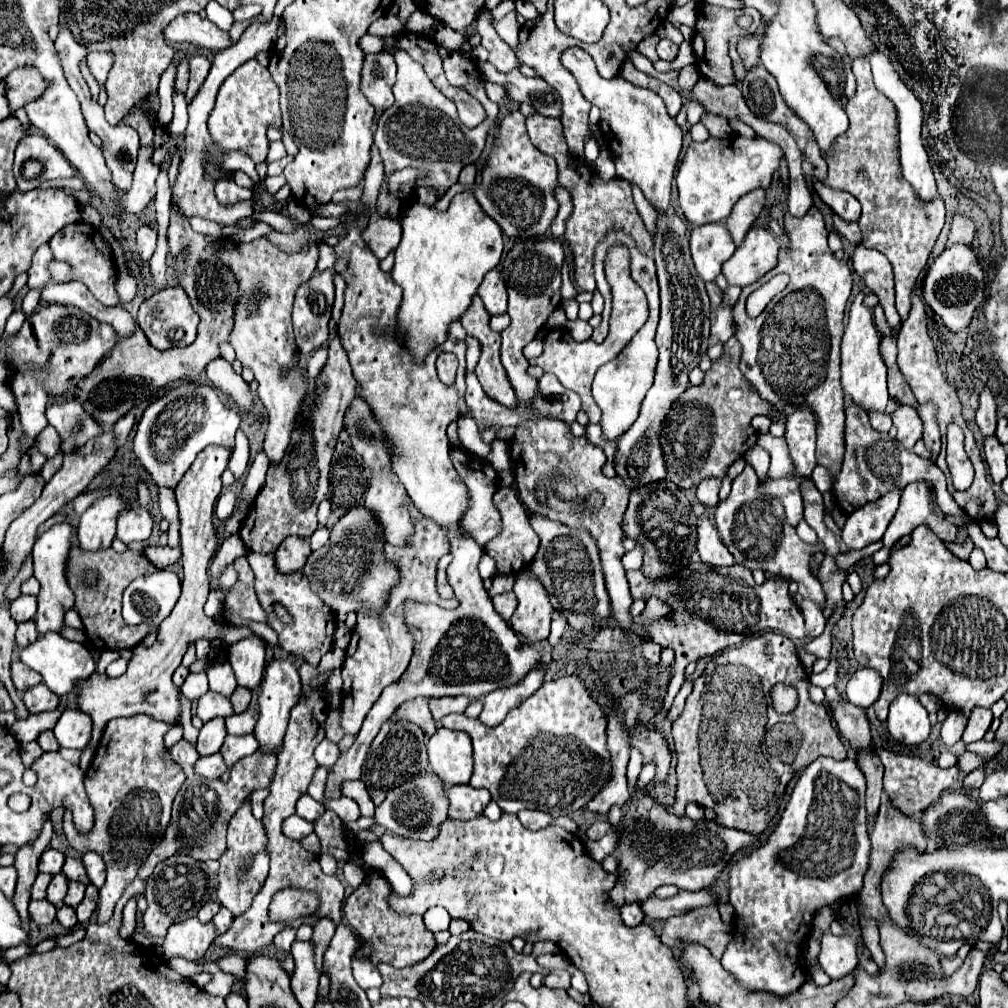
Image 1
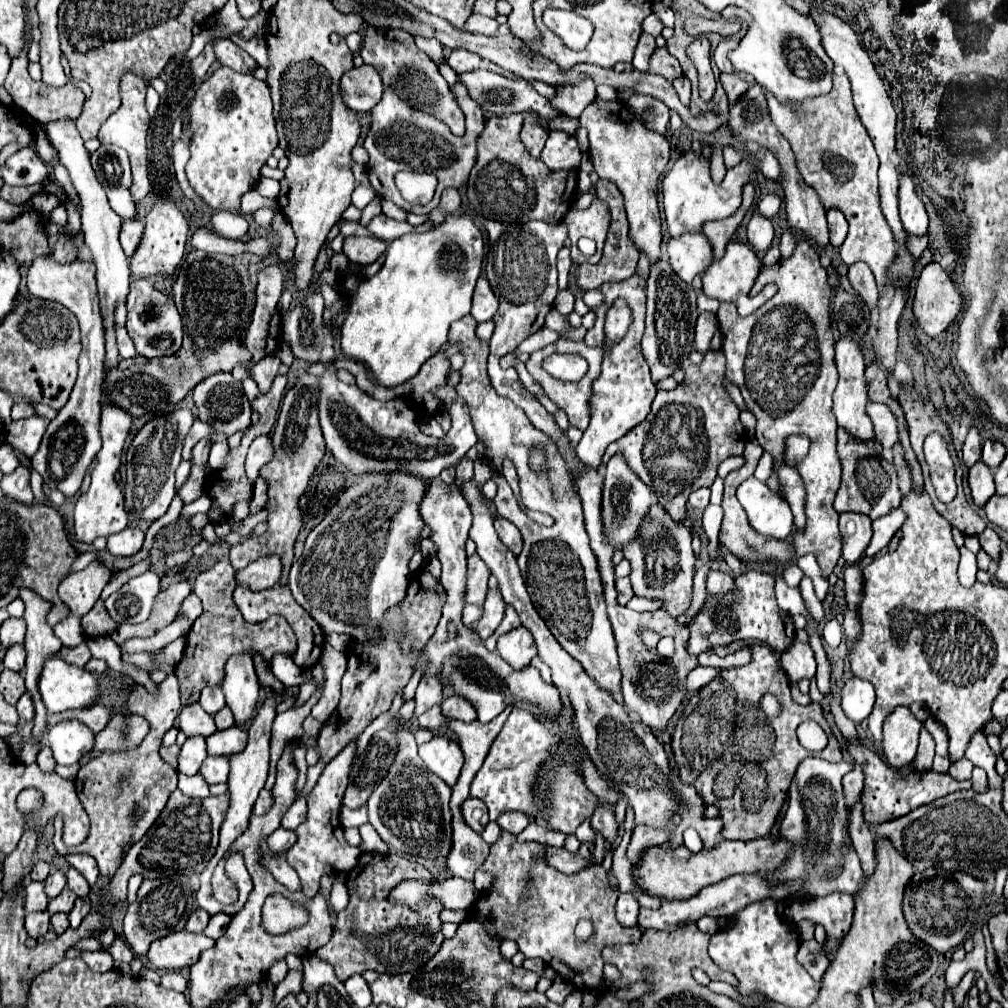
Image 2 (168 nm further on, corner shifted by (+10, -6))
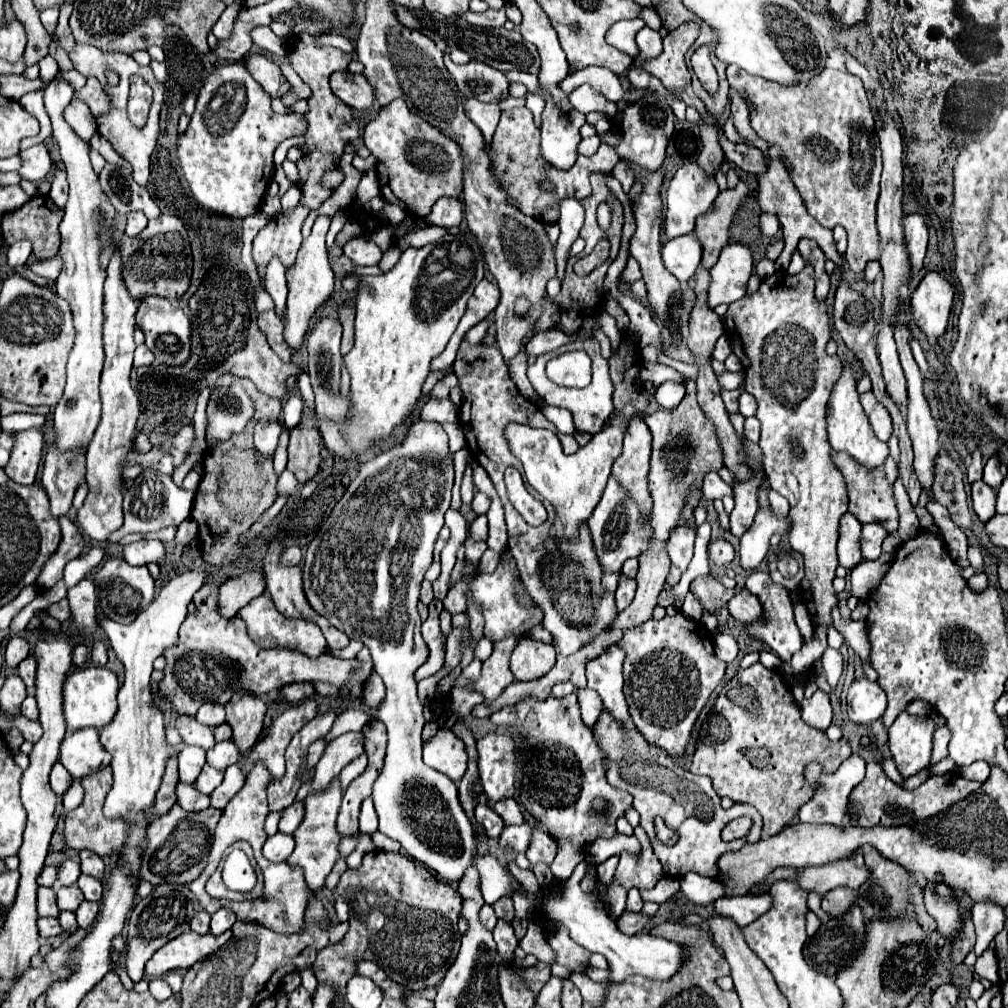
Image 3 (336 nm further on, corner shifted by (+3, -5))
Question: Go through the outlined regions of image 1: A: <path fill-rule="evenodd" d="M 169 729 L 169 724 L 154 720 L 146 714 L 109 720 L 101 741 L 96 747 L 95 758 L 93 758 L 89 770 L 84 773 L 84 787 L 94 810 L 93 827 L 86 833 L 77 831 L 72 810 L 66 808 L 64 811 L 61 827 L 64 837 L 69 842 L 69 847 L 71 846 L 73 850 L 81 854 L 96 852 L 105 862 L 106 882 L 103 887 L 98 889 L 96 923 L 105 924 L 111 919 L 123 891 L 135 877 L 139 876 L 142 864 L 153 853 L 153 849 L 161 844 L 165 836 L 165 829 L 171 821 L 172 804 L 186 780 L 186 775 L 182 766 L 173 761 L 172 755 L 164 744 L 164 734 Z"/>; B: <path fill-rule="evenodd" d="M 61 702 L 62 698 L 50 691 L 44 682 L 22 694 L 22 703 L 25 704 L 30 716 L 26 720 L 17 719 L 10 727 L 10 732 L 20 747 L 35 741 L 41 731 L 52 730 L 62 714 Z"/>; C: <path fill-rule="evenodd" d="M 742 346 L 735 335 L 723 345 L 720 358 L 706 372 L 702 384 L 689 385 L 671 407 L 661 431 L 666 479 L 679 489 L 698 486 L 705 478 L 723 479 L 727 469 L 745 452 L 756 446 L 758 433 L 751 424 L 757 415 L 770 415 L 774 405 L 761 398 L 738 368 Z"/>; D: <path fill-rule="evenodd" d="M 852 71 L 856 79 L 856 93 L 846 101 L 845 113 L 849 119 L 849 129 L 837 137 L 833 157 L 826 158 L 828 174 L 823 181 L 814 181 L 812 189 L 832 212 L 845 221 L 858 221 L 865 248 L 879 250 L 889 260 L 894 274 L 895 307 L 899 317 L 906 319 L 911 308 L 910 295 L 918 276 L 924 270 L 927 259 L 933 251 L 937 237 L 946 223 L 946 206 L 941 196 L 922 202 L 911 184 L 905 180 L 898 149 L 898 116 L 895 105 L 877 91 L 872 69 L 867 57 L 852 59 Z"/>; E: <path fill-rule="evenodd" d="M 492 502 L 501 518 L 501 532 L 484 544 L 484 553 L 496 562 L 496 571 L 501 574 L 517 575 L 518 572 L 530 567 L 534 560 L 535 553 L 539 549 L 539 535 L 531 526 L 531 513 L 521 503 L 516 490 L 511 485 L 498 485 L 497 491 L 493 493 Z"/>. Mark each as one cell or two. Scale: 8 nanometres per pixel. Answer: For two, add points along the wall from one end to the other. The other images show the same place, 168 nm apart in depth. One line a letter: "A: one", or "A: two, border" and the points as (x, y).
A: one
B: two, border (61, 706), (45, 711), (30, 715)
C: one
D: two, border (821, 182), (829, 187), (848, 191), (856, 199), (861, 206), (858, 220)
E: one

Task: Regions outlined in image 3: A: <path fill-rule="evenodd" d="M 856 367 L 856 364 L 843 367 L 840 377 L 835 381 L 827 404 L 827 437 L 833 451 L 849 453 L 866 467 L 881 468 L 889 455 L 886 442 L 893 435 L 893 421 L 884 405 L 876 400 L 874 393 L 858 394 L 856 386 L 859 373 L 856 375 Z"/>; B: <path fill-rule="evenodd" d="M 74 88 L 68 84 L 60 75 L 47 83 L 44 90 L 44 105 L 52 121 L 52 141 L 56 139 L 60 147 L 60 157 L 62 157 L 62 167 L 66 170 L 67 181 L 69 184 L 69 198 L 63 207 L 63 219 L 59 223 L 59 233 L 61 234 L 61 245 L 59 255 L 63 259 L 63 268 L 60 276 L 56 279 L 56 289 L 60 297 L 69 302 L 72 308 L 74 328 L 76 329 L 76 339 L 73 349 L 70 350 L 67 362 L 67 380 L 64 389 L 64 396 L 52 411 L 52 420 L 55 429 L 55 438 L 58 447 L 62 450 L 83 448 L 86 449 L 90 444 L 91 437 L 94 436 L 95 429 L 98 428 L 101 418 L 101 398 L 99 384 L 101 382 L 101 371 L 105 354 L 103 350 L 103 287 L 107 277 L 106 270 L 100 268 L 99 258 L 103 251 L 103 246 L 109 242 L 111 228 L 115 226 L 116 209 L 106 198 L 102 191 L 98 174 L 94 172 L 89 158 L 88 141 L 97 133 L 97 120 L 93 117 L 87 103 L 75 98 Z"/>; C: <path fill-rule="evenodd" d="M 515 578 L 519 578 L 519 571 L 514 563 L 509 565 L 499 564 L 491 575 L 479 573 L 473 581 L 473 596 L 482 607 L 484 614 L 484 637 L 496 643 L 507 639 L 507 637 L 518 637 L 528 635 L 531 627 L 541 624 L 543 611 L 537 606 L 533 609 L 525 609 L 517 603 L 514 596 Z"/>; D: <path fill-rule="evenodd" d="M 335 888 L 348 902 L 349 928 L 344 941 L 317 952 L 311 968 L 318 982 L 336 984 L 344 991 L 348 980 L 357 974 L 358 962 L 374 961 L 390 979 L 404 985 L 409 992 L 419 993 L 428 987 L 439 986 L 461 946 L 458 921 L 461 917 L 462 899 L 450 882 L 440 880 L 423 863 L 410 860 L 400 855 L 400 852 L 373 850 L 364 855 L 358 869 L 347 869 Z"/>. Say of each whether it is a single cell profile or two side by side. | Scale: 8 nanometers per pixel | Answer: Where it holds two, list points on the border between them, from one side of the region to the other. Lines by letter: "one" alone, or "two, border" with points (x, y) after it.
A: two, border (860, 394), (859, 402), (869, 421), (870, 428), (880, 440), (885, 442)
B: two, border (74, 98), (62, 110), (62, 116), (65, 122), (87, 142)
C: one
D: one

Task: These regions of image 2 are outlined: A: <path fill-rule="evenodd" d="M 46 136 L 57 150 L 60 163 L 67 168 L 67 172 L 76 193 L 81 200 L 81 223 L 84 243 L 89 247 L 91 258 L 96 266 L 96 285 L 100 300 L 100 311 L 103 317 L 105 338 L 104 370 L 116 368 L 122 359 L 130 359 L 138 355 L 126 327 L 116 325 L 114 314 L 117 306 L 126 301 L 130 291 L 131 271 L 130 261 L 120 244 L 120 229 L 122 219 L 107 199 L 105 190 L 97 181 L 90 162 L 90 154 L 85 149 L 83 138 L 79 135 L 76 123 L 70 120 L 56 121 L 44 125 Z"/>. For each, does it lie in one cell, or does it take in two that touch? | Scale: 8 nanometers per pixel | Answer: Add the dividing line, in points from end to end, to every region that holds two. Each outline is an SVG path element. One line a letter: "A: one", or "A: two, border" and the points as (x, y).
A: two, border (116, 325), (115, 341), (119, 355), (122, 358)

